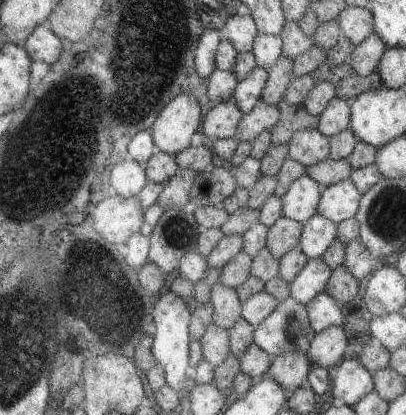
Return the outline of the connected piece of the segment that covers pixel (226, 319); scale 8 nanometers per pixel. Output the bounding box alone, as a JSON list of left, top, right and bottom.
[210,283,240,330]

